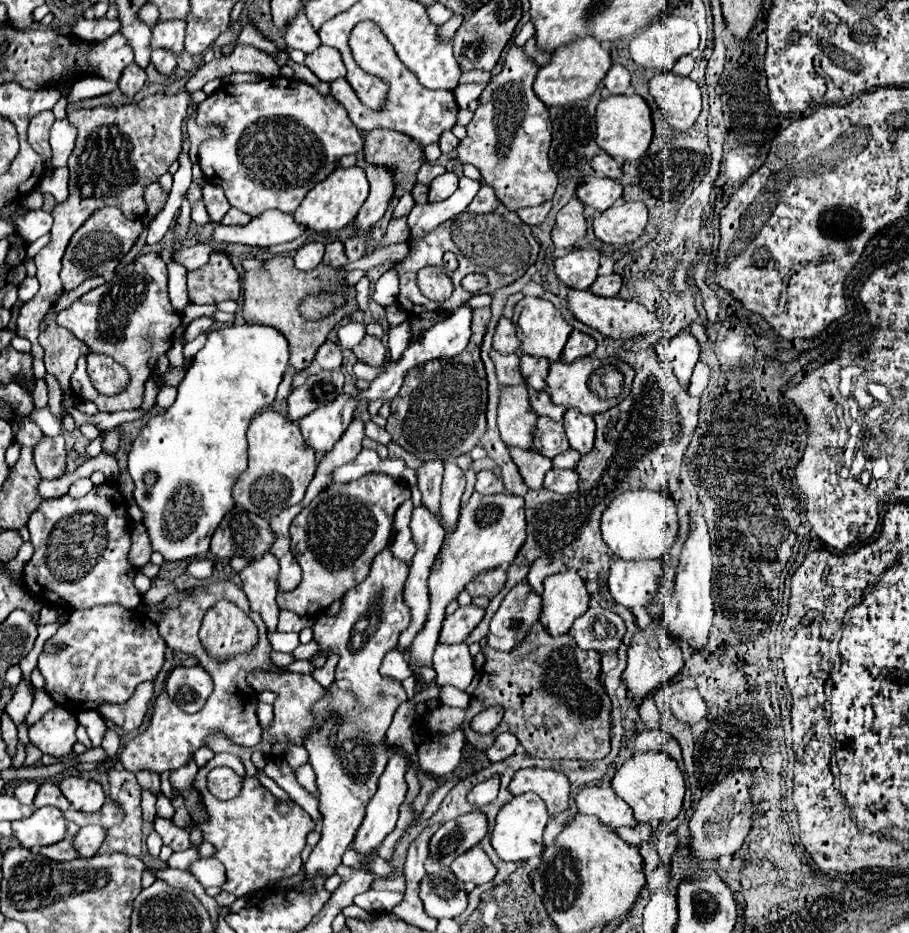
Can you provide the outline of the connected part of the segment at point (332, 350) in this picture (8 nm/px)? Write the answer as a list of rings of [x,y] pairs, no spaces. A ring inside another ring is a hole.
[[[327,340],[315,354],[315,364],[319,364],[319,368],[323,368],[323,370],[341,368],[341,360],[343,360],[341,348],[331,340]]]

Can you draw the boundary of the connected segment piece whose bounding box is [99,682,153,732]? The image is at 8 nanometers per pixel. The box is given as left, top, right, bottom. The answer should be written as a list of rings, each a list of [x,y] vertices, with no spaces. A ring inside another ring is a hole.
[[[143,682],[137,686],[135,694],[125,704],[101,704],[99,712],[103,718],[121,726],[125,732],[133,732],[143,724],[151,700],[153,700],[153,682]]]

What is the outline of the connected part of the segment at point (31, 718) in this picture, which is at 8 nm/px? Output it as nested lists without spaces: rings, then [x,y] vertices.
[[[35,689],[34,701],[26,717],[25,723],[27,726],[31,726],[37,720],[40,720],[45,712],[53,709],[56,706],[55,701],[47,694],[47,692],[42,689]]]

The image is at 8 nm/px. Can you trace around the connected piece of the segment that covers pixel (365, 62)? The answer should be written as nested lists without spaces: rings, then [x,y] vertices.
[[[359,22],[351,32],[349,44],[351,44],[351,52],[353,52],[355,62],[365,72],[371,72],[373,76],[387,80],[387,86],[389,86],[387,104],[383,104],[383,108],[379,108],[379,112],[371,112],[371,108],[363,108],[363,104],[359,104],[359,98],[355,96],[353,88],[347,84],[345,78],[335,80],[331,84],[333,98],[347,110],[351,122],[359,130],[387,128],[387,130],[403,132],[403,134],[411,136],[411,140],[421,144],[421,148],[425,148],[429,144],[435,144],[443,130],[449,130],[449,128],[455,126],[455,116],[457,116],[457,110],[459,110],[459,106],[455,102],[455,94],[451,90],[423,88],[423,84],[419,84],[415,74],[409,72],[409,68],[399,60],[399,56],[395,56],[395,50],[391,48],[389,40],[383,36],[383,32],[377,24]]]

